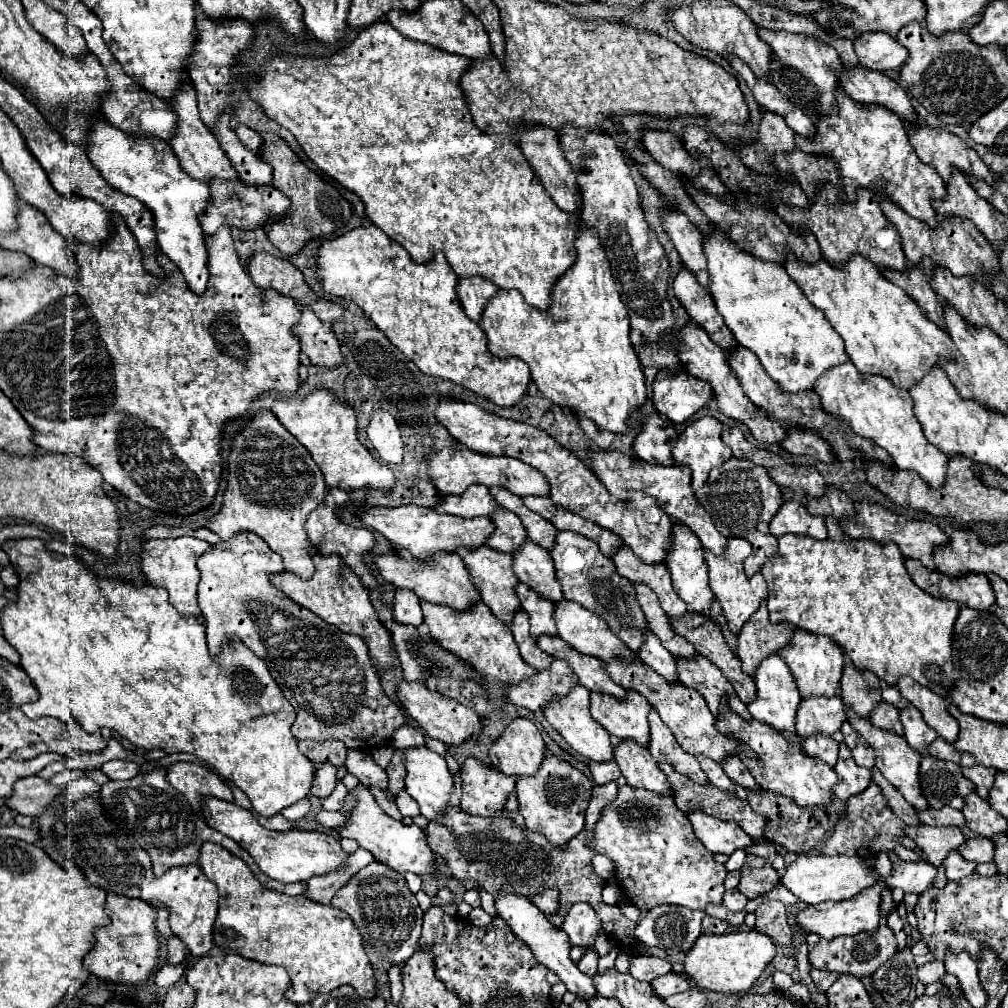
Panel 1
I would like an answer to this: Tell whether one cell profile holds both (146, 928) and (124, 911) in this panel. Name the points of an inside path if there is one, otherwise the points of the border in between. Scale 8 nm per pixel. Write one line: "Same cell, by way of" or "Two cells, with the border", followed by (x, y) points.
Same cell, by way of (139, 916)

